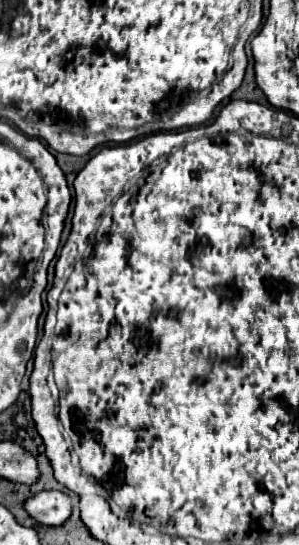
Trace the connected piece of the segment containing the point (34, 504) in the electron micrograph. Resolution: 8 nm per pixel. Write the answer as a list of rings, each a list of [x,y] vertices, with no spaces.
[[[42,491],[28,497],[24,501],[24,509],[36,523],[56,527],[68,519],[72,511],[72,501],[62,491]]]

